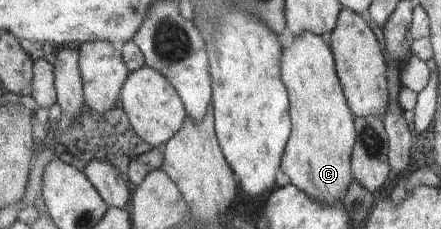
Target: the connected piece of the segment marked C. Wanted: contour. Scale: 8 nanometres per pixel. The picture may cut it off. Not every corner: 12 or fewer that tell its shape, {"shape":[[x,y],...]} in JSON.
{"shape":[[328,38],[284,49],[290,184],[337,206],[354,181],[354,111]]}

